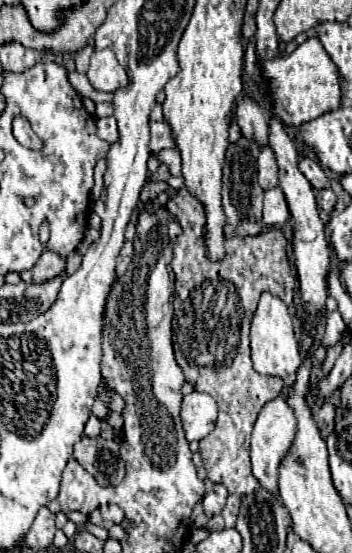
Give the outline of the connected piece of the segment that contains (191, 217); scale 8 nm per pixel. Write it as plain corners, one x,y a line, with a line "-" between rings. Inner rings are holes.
178,189
164,207
182,227
182,233
174,241
172,259
176,275
172,319
174,355
186,381
196,391
212,395
218,403
216,429
200,441
200,455
204,459
208,479
222,483
230,493
226,507
208,521
206,529
230,529
236,525
242,497
256,493
260,487
250,471
250,435
254,421
266,401
278,397
284,387
280,377
260,375
252,369
248,331
250,319
264,291
280,297
288,307
292,305
296,281
286,255
288,241
280,229
268,229
256,237
226,239
226,257
218,263
210,263
200,239
204,233
202,205
184,189

